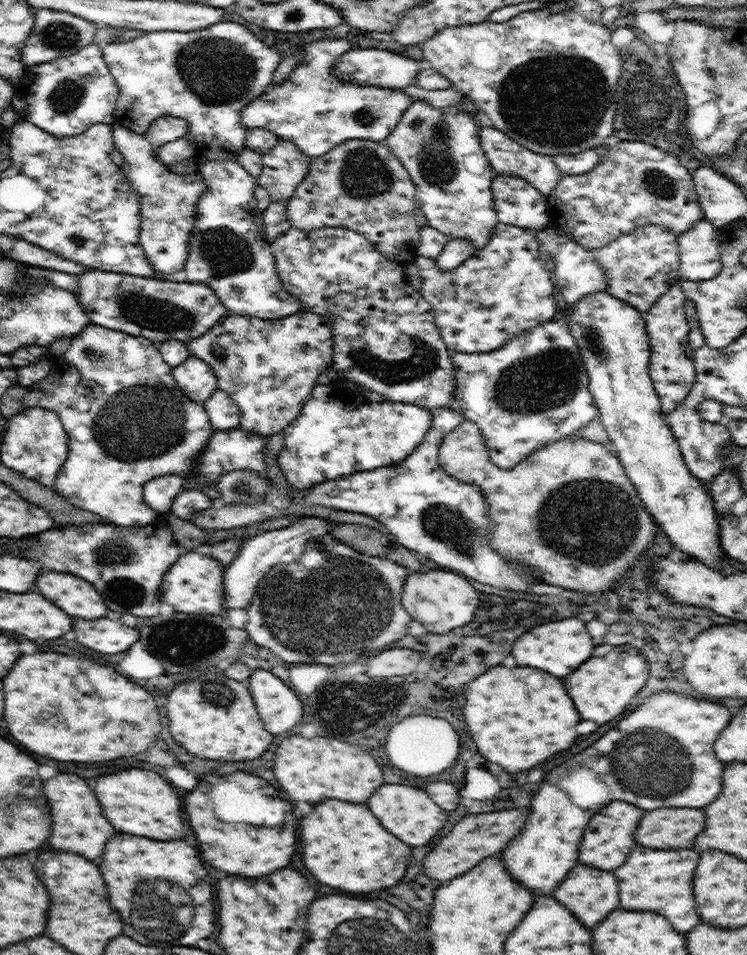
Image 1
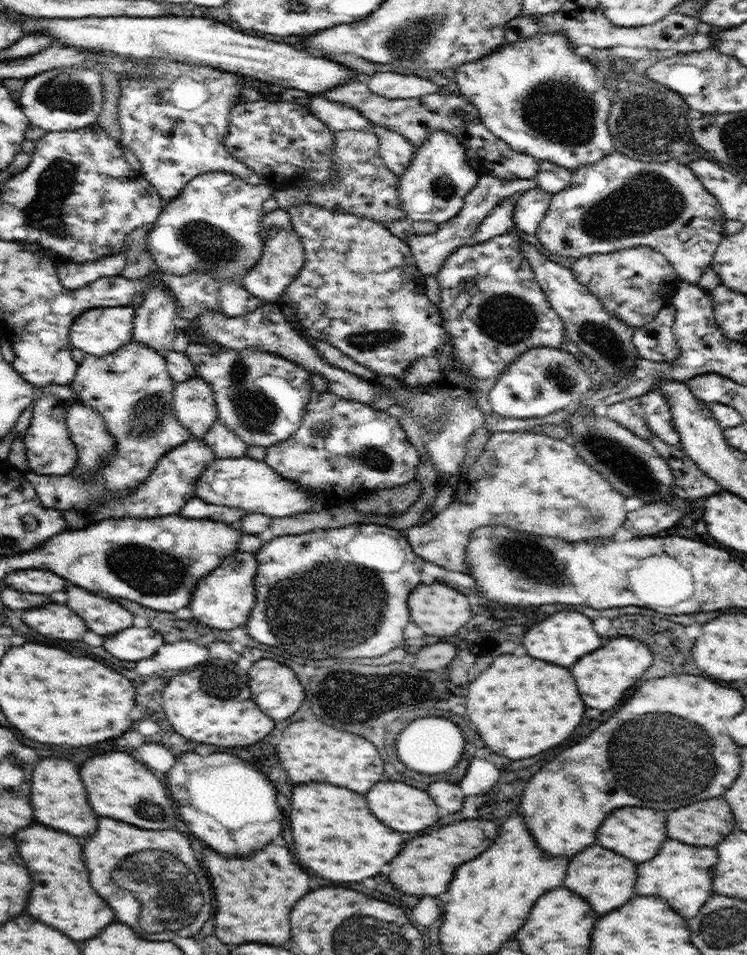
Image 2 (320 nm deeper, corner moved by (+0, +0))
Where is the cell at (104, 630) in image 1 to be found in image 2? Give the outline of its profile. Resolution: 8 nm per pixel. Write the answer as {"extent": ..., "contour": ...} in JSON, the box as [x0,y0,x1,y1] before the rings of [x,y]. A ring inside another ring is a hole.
{"extent":[104,628,164,662],"contour":[[[126,628],[124,632],[118,632],[116,636],[108,636],[104,640],[104,648],[120,658],[120,660],[130,660],[136,662],[140,658],[152,658],[156,650],[164,644],[164,638],[160,632],[152,628]]]}

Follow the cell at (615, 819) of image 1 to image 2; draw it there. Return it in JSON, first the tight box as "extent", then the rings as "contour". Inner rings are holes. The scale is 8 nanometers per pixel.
{"extent":[598,808,666,862],"contour":[[[616,808],[598,830],[598,844],[620,852],[634,862],[646,862],[656,856],[662,842],[666,842],[666,814],[648,808]]]}

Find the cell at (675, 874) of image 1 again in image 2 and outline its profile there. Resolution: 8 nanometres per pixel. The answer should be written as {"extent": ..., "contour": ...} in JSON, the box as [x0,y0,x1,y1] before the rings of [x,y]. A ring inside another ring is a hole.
{"extent":[636,840,718,918],"contour":[[[666,840],[652,860],[638,866],[636,894],[662,896],[680,916],[692,918],[712,896],[712,872],[716,862],[718,854],[714,848],[688,846],[678,840]]]}

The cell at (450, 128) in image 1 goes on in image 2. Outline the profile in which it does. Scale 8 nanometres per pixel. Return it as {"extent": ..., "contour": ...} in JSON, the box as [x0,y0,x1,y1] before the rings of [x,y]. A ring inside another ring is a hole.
{"extent":[398,130,478,225],"contour":[[[437,130],[420,146],[416,146],[415,155],[406,173],[400,177],[398,195],[402,202],[404,215],[409,221],[426,222],[431,220],[437,225],[458,216],[464,207],[464,198],[478,183],[476,171],[470,168],[466,160],[465,148],[455,136]]]}

